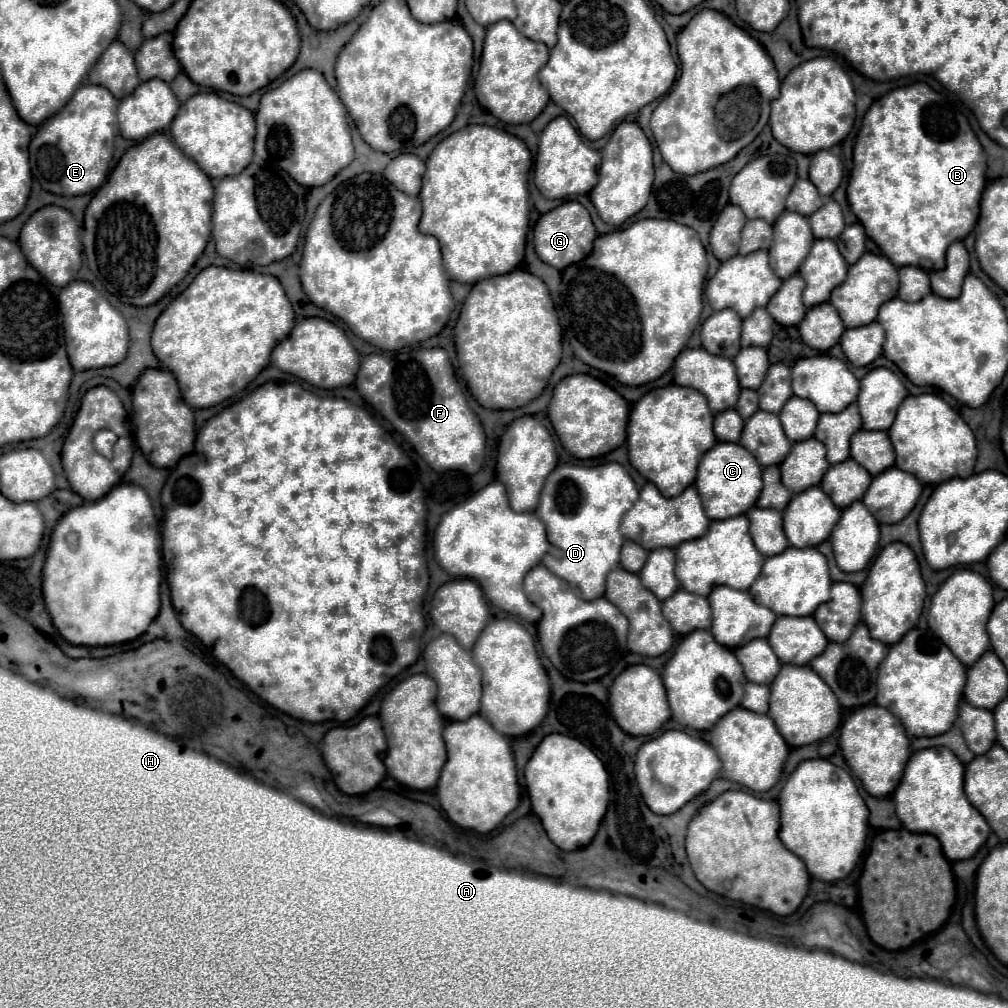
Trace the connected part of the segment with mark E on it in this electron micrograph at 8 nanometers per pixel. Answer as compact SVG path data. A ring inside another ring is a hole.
M82 85L68 105L52 115L34 135L30 143L30 163L34 179L56 195L94 193L108 175L116 139L118 101L100 85Z

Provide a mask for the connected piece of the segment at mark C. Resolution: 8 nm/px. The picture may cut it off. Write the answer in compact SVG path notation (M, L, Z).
M716 443L708 453L704 453L698 465L696 489L704 501L704 511L712 521L744 515L756 505L756 497L762 489L762 469L758 461L738 443Z

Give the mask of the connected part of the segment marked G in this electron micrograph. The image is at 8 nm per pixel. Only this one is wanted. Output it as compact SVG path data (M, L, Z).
M566 201L556 209L544 213L534 227L534 247L538 257L546 265L552 265L560 271L588 257L588 253L592 253L594 239L596 239L596 229L590 219L590 213L578 201Z

